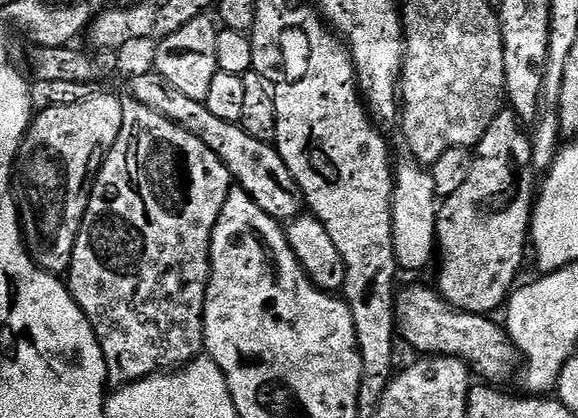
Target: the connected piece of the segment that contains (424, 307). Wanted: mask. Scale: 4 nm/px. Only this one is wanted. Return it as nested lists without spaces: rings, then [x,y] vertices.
[[[424,284],[401,287],[396,293],[396,319],[399,335],[408,339],[410,347],[424,352],[420,354],[457,357],[471,365],[477,373],[480,371],[488,382],[508,380],[515,372],[517,375],[522,357],[507,331],[501,325],[499,328],[487,315],[453,308],[435,287],[427,288]]]

